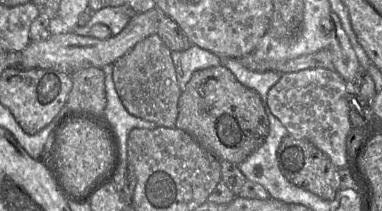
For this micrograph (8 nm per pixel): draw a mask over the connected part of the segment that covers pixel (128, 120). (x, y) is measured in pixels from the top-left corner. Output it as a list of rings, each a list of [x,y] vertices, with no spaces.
[[[108,64],[102,68],[105,75],[105,93],[106,93],[106,107],[104,110],[104,115],[106,116],[107,125],[111,130],[118,147],[119,152],[119,162],[128,161],[127,160],[127,139],[128,134],[132,129],[147,129],[152,130],[158,127],[154,122],[150,122],[139,117],[131,115],[121,103],[121,100],[116,92],[114,81],[113,81],[113,65]]]

